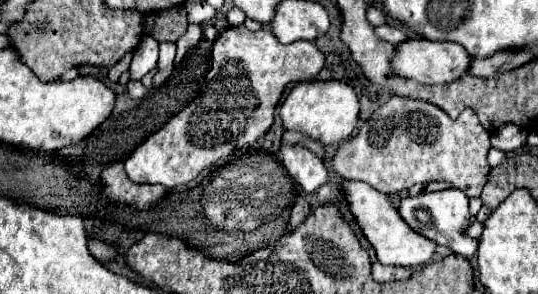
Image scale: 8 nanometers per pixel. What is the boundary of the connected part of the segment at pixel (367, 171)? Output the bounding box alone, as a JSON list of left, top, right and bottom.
[333,96,491,198]

